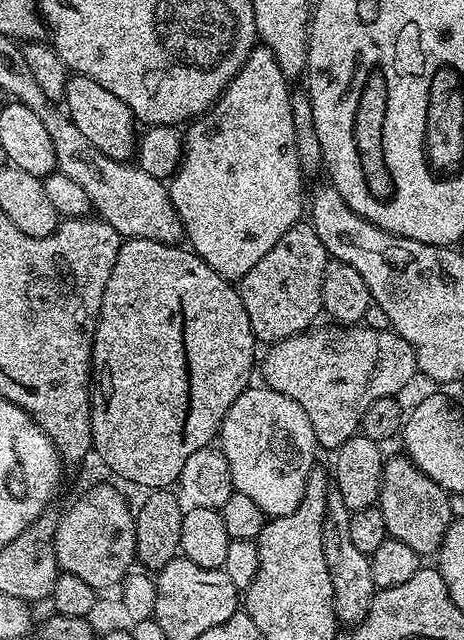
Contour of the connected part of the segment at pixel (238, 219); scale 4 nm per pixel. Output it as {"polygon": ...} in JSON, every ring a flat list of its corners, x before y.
{"polygon":[[256,45,248,60,242,65,240,72,230,81,228,88,216,98,213,107,204,112,200,118,191,120,187,124,189,126,188,131,183,132,184,160,167,184,168,195,171,197,174,209,182,221,187,242,192,242,189,243,191,250,195,251,199,259,206,261,206,265,210,265,210,269,214,269,229,281,238,281,246,273,250,273,250,269,254,269,254,265,258,265,258,261,262,261,262,257,266,257,266,253,270,253,270,249,274,249,274,245,278,245,278,237,282,237,282,233,286,233,286,229,290,229,296,223,301,222,303,215,300,214,303,211,305,214,306,211,306,187,304,191,306,179,301,175,297,146,294,145,294,126,289,92,290,80,282,73,282,69,278,69,278,61,274,57,274,53,269,47]]}

